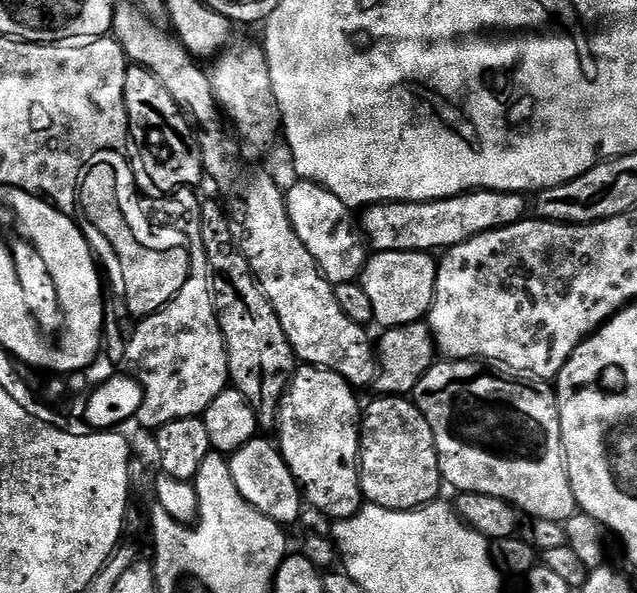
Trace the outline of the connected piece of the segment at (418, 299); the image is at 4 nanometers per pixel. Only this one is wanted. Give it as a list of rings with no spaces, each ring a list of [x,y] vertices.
[[[408,251],[375,252],[367,256],[360,284],[368,294],[368,300],[372,302],[374,321],[382,324],[382,327],[393,327],[411,325],[429,314],[430,304],[434,302],[437,278],[438,261],[431,254]]]

